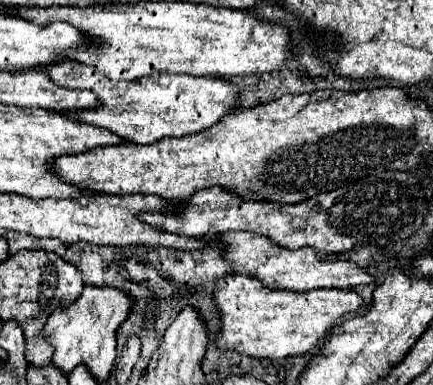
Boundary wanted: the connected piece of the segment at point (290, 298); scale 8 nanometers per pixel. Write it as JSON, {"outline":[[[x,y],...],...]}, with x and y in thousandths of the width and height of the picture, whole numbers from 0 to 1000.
{"outline":[[[547,709],[501,730],[497,787],[515,834],[515,865],[501,896],[594,932],[704,922],[764,865],[792,818],[848,797],[838,771],[806,751],[723,751],[681,761],[667,751],[621,751],[598,725],[575,725],[575,714]]]}

